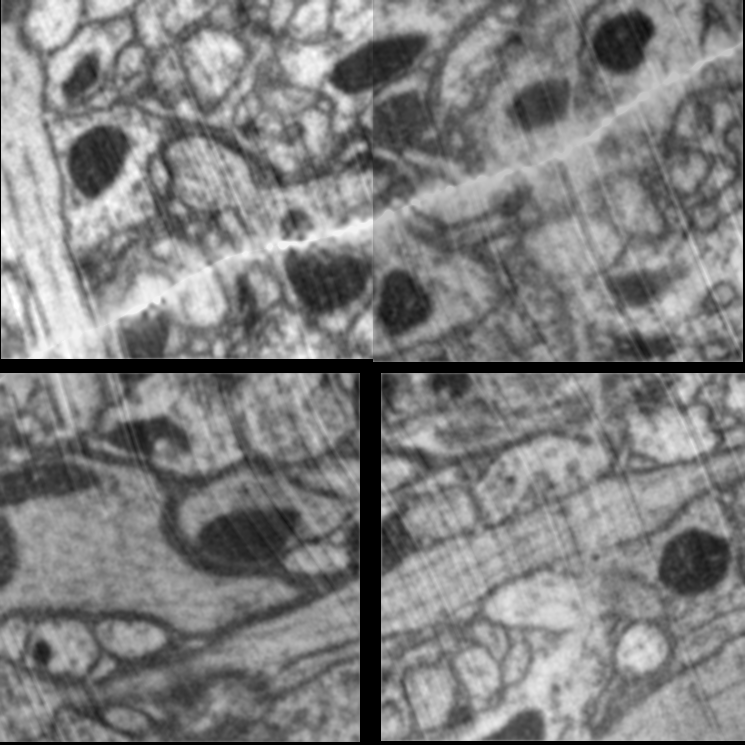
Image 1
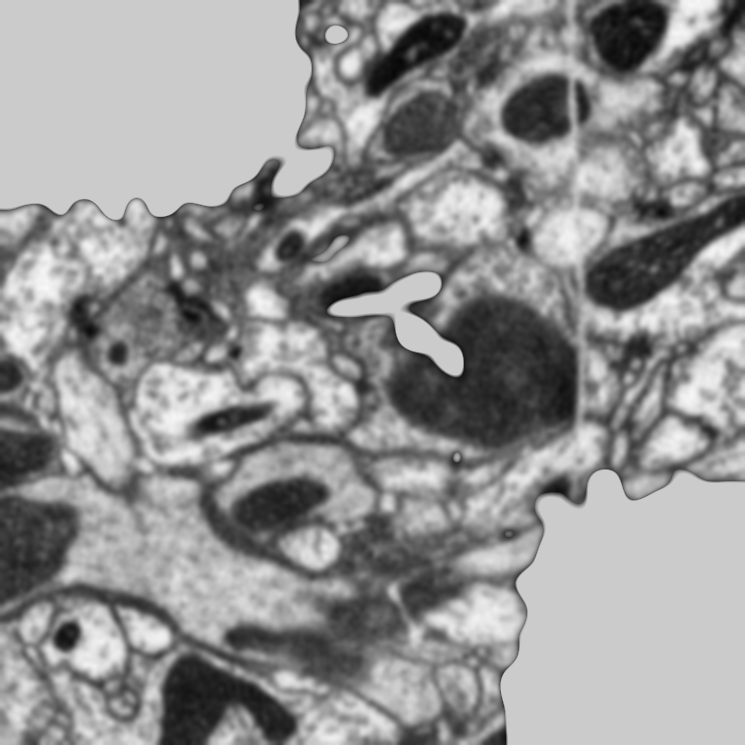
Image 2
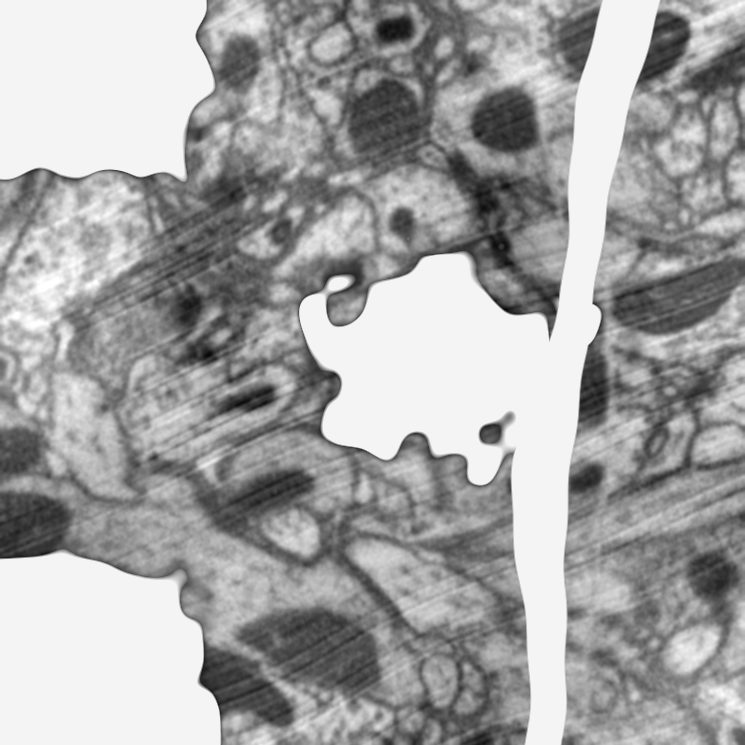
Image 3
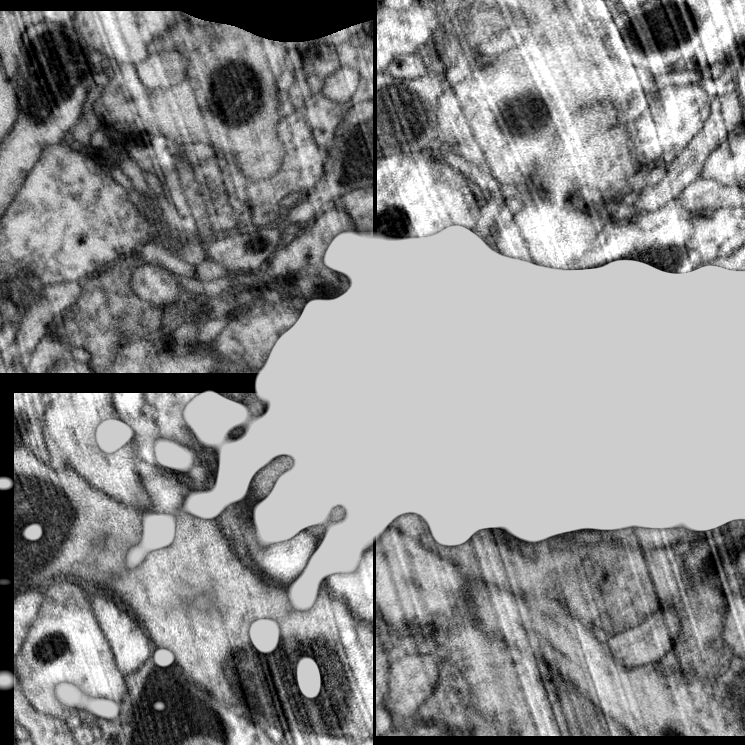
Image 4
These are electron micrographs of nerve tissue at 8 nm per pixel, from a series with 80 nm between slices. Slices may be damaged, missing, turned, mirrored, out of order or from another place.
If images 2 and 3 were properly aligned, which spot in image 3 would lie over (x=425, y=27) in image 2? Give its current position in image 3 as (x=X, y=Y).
(x=390, y=21)

